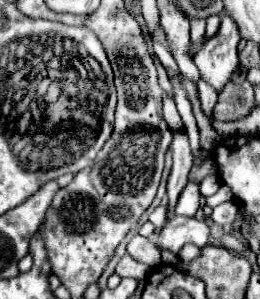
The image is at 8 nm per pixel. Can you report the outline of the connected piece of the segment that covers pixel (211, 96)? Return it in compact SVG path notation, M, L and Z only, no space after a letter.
M199 79L197 87L199 87L199 97L201 97L201 107L203 107L205 115L211 117L211 109L217 103L217 91L211 89L211 85L207 85L207 81L203 81L203 79Z

